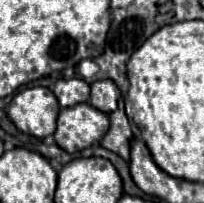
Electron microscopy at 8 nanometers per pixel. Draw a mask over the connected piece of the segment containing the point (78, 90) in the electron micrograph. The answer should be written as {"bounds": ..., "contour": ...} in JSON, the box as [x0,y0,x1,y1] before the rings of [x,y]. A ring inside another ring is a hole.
{"bounds":[54,79,90,107],"contour":[[[60,79],[54,85],[54,93],[62,107],[72,107],[78,103],[86,103],[90,97],[90,85],[84,79]]]}

